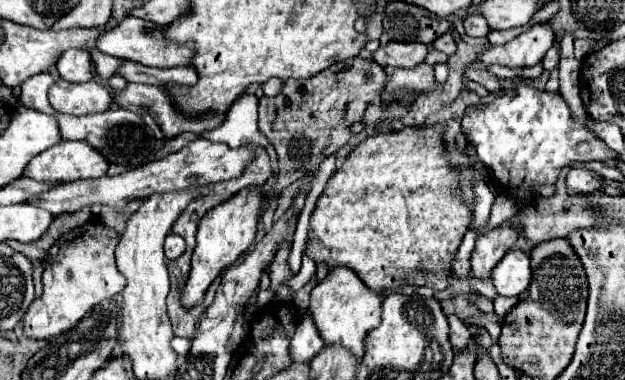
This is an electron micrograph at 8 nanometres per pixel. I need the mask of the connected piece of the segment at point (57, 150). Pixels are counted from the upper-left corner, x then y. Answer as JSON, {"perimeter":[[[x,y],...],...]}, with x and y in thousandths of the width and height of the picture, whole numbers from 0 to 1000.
{"perimeter":[[[106,368],[54,411],[38,442],[38,463],[115,479],[128,468],[160,468],[173,453],[173,437],[173,421],[138,368]]]}

